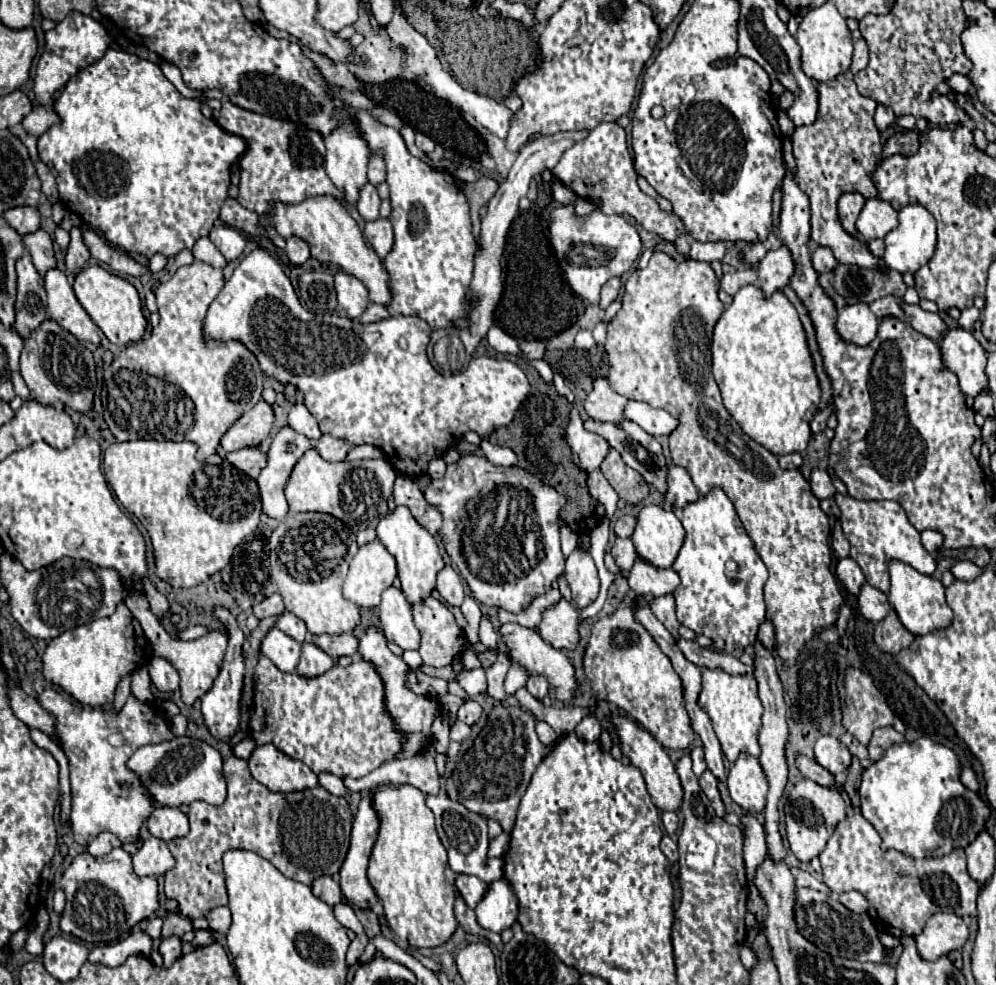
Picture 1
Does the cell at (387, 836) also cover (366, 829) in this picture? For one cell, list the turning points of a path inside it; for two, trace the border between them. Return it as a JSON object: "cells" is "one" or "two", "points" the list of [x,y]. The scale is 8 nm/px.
{"cells":"two","points":[[367,793],[372,798],[373,810],[376,810],[377,818],[379,819],[376,842],[373,844],[367,870],[368,881],[370,881],[374,889]]}

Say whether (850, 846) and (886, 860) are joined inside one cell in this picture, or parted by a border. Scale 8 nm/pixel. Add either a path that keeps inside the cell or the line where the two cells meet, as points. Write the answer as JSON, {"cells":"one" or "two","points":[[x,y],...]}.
{"cells":"one","points":[[866,850]]}

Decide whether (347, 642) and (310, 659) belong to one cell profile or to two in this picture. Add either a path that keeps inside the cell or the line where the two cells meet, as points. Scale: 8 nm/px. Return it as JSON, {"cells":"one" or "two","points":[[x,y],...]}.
{"cells":"two","points":[[309,638],[318,647],[320,647],[322,651],[325,651],[328,655],[331,655],[335,660]]}

